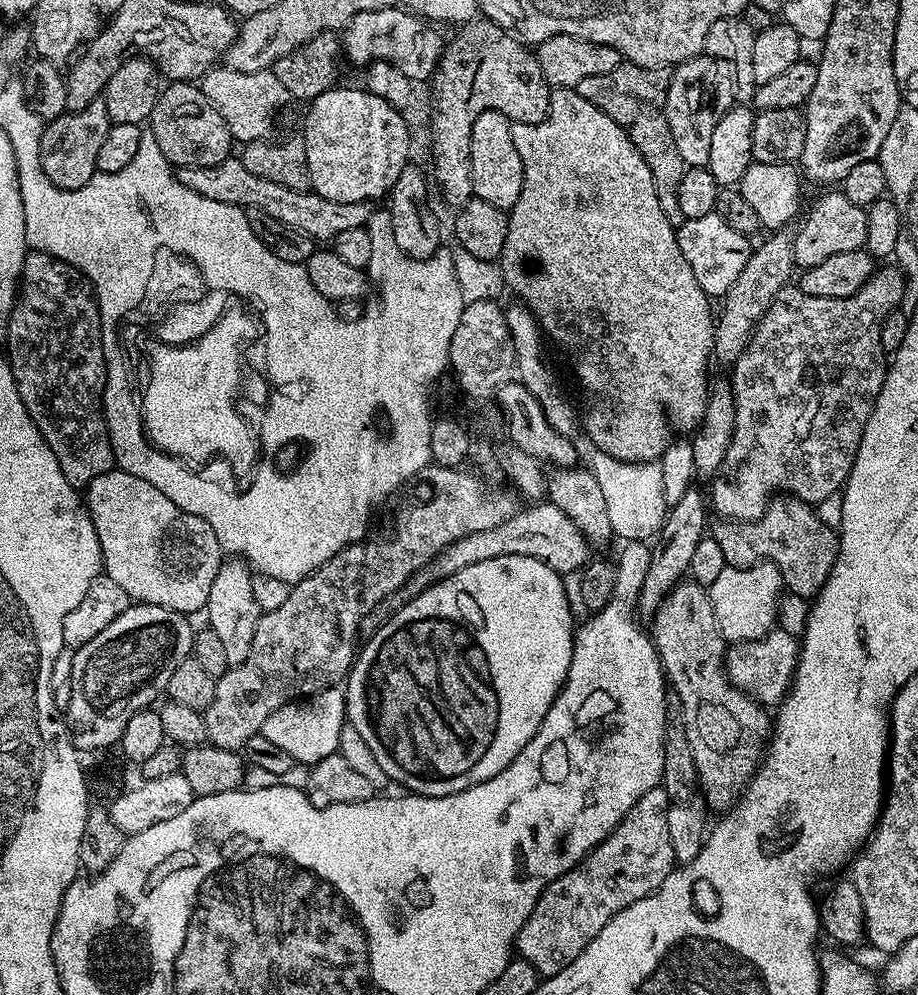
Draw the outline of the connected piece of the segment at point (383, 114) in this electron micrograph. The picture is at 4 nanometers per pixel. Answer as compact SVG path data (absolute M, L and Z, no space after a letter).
M337 86L326 90L310 101L307 108L308 117L304 120L302 135L306 146L306 166L311 191L322 198L330 198L330 202L377 202L383 196L385 199L391 193L394 182L398 182L398 174L402 174L402 170L410 164L405 113L360 86Z

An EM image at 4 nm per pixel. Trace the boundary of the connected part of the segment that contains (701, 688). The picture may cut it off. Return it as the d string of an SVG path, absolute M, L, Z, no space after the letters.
M688 578L683 582L673 586L673 588L667 592L664 596L664 601L658 606L656 615L651 619L650 635L653 644L656 645L656 654L660 657L660 665L664 668L664 675L667 683L670 685L671 691L680 700L679 708L682 710L682 718L686 722L686 742L690 742L690 751L694 753L694 766L696 767L696 778L698 781L699 791L704 792L703 803L716 811L716 814L723 814L740 799L742 793L748 789L748 783L751 782L753 774L756 773L757 768L760 767L764 753L767 749L770 739L770 716L766 713L765 705L759 704L756 700L752 700L742 690L738 690L728 680L728 674L724 671L724 657L726 655L726 641L723 634L720 632L718 626L718 618L714 618L714 606L710 602L708 597L708 589L705 585L697 584L695 580Z

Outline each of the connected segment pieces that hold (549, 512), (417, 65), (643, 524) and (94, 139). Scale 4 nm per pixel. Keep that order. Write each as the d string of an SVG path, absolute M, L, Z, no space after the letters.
M536 502L528 507L532 508L521 507L513 516L506 518L502 526L480 530L478 534L466 534L466 538L458 538L458 542L450 542L446 550L439 552L426 567L409 578L402 589L403 595L411 598L429 588L431 584L458 574L458 570L466 570L466 566L475 566L477 562L487 562L490 558L502 558L510 554L538 558L561 574L580 572L590 559L590 545L588 539L578 530L578 526L574 526L574 522L570 522L570 518L553 504Z
M399 6L366 10L354 17L342 32L342 52L352 64L367 66L374 60L385 60L413 82L427 81L440 62L442 39L431 23Z
M593 451L592 464L590 470L594 474L594 478L598 478L598 487L602 490L602 494L606 498L606 514L610 514L610 526L613 533L617 537L621 536L621 541L630 540L651 541L654 534L659 533L662 523L662 470L659 463L651 464L631 464L630 462L622 462L618 458L614 458L605 452Z
M103 98L90 102L86 110L63 112L58 118L47 121L40 143L42 170L46 178L50 178L56 188L78 190L86 186L86 182L90 182L90 178L97 173L98 149L106 139L109 127L108 111Z

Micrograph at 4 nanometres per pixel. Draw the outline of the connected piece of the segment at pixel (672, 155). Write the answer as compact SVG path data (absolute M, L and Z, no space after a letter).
M622 62L610 74L597 74L595 78L586 78L575 86L576 92L586 98L586 102L594 102L598 110L602 110L634 142L638 154L646 158L646 166L650 166L650 174L654 174L654 186L658 194L658 202L666 214L666 218L674 226L684 223L682 210L678 207L678 182L682 182L682 174L686 165L682 162L682 154L678 154L678 146L674 146L674 134L670 134L670 122L664 117L666 94L670 86L671 71L667 68L643 68L637 64Z

